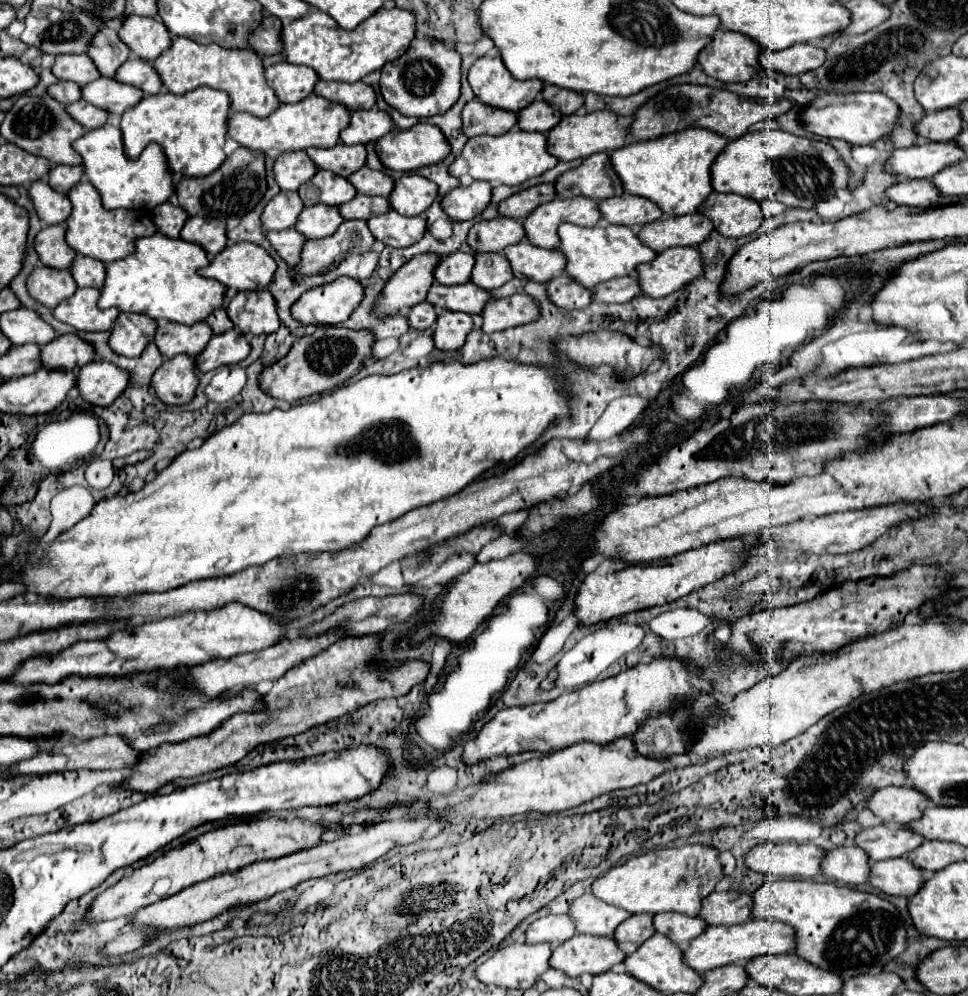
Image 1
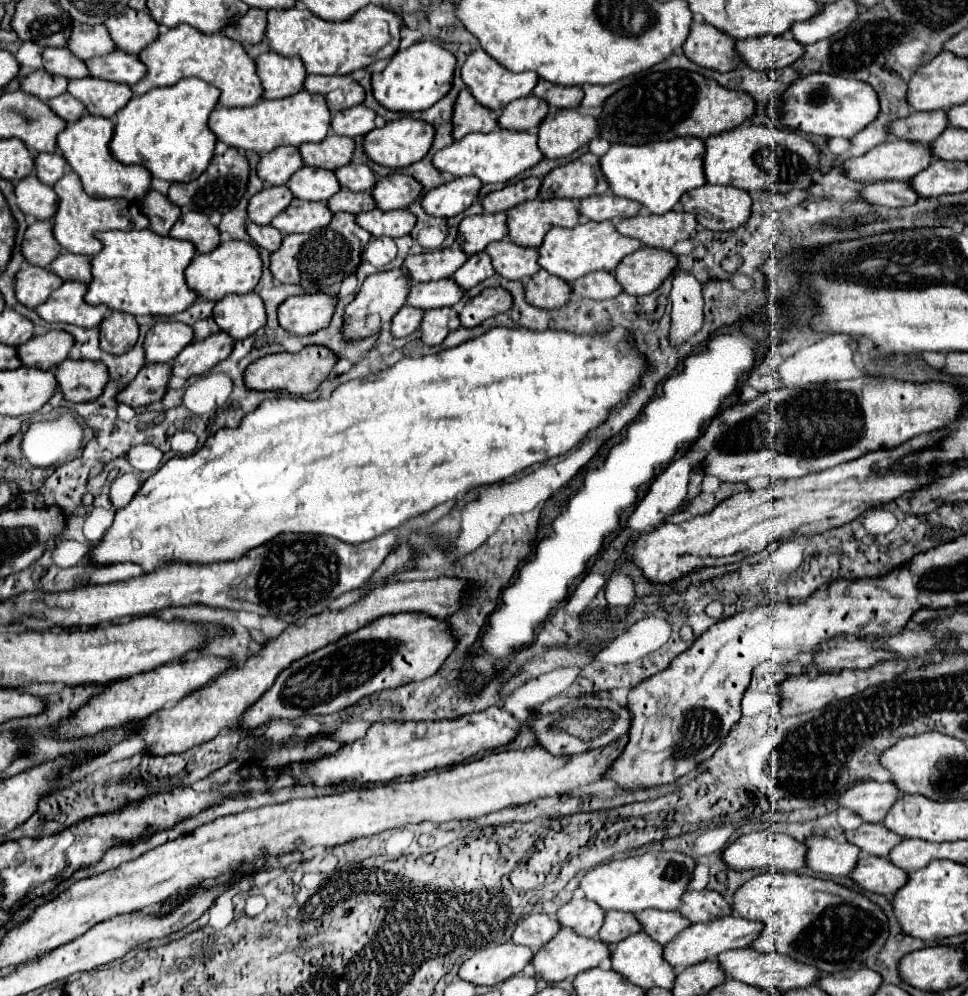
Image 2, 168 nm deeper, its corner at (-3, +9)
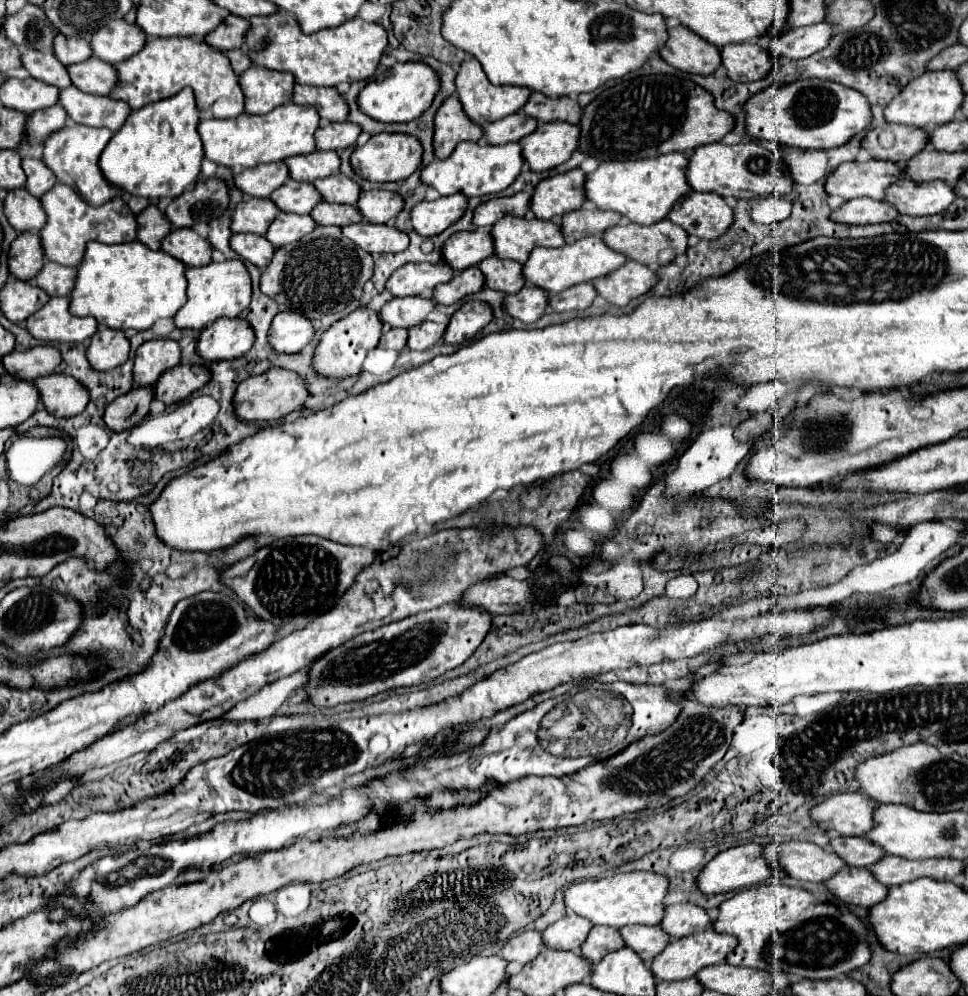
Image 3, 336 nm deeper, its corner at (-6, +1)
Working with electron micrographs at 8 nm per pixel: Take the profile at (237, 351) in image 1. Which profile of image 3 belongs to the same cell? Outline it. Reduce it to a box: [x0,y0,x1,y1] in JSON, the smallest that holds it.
[154,364,212,406]

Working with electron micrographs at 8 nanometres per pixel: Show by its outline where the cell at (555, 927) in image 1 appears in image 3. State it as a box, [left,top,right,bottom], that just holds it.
[500,930,544,964]

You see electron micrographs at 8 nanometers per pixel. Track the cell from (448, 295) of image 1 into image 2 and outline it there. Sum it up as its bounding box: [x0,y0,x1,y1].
[405,278,465,310]

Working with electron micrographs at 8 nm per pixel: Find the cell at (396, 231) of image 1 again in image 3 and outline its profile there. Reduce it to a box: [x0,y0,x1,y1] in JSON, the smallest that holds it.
[342,224,410,252]

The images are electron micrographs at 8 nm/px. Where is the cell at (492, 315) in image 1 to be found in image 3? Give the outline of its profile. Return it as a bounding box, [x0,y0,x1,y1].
[444,302,492,344]

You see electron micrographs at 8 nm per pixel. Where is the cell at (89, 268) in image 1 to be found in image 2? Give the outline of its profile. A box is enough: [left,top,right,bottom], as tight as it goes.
[49,252,91,282]

